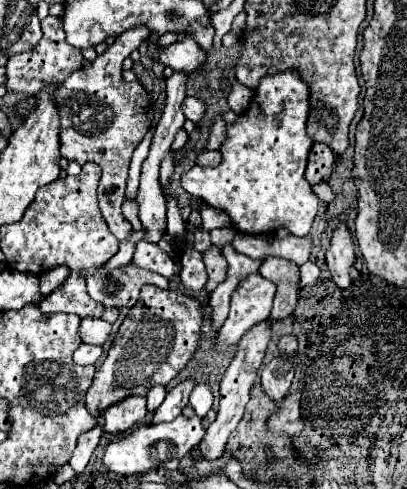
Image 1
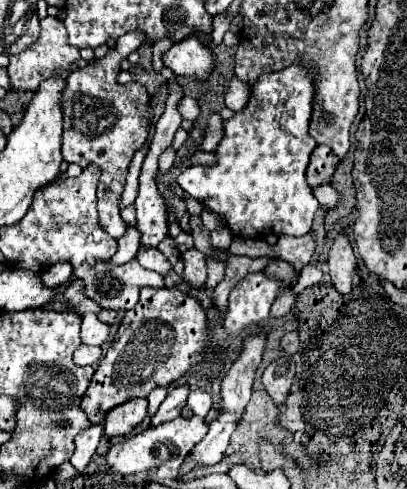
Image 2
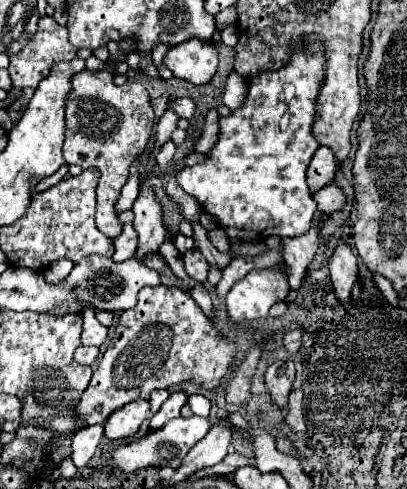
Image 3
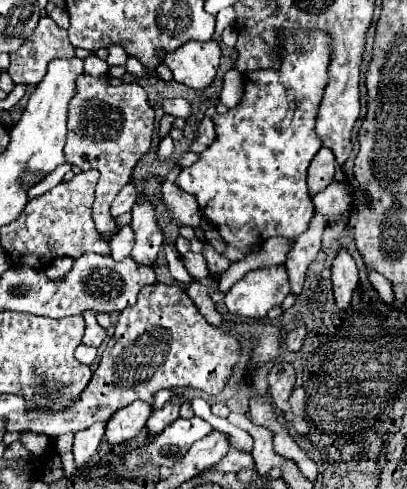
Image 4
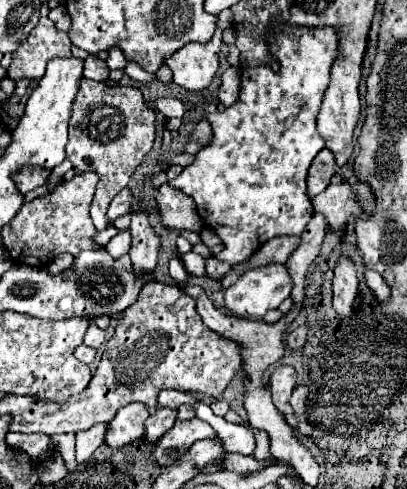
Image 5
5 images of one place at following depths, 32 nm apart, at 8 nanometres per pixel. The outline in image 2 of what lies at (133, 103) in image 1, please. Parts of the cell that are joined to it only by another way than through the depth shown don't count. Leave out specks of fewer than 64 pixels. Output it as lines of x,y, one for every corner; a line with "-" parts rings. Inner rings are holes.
126,32
116,40
116,46
110,48
104,58
98,58
92,66
74,70
66,78
66,88
60,96
64,114
62,156
66,162
76,162
80,166
96,164
102,170
98,184
98,214
102,228
114,238
122,238
128,230
128,224
120,216
120,192
124,192
128,164
134,152
148,138
154,118
146,88
134,82
118,82
120,62
138,50
142,42
144,32

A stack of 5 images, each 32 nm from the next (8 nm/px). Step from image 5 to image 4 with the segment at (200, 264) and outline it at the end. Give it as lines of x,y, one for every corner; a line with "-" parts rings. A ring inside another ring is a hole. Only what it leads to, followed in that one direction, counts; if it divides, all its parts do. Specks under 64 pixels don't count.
186,252
182,256
184,260
184,266
188,270
188,274
194,278
194,280
204,280
208,278
208,264
204,260
202,254
194,254
194,252

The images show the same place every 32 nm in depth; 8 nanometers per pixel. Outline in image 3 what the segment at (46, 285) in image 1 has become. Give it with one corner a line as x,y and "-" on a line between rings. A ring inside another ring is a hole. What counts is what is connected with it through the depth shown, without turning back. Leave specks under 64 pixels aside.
58,260
44,272
44,280
46,282
62,282
70,272
72,272
72,262
70,260

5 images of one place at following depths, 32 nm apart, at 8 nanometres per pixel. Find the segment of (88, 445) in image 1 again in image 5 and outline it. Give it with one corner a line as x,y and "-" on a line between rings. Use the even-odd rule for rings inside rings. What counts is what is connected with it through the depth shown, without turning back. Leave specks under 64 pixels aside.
94,424
88,430
76,432
76,462
84,464
90,460
94,450
102,444
106,434
106,424

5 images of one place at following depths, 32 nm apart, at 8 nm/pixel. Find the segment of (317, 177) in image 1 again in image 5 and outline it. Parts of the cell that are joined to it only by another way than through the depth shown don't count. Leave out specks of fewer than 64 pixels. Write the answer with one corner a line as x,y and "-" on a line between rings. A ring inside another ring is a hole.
328,148
320,150
318,156
314,158
310,170
307,174
307,192
310,198
314,198
316,194
320,194
332,180
332,176
336,174
336,162
332,152
328,152

